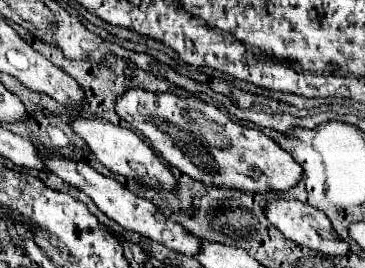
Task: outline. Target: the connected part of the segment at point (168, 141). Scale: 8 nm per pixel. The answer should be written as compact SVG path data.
M128 89L116 97L114 109L116 115L128 121L156 153L192 179L262 193L268 189L290 189L302 177L300 165L284 153L272 137L264 135L260 129L232 121L226 113L198 97Z

